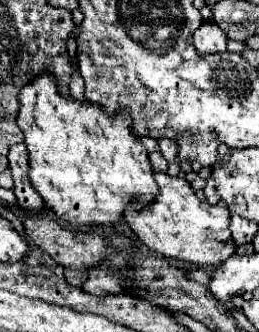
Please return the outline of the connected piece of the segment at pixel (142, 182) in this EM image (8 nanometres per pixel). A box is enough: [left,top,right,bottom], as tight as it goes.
[18,73,158,227]

